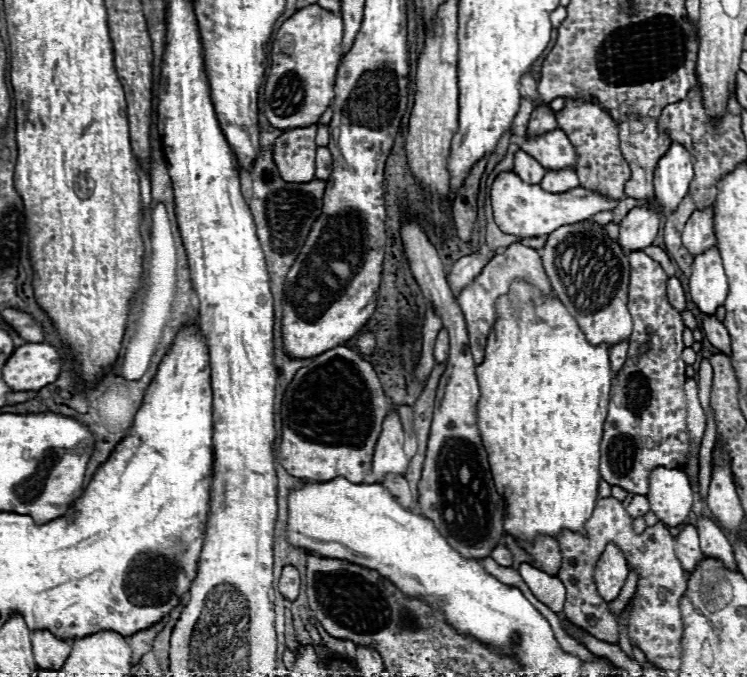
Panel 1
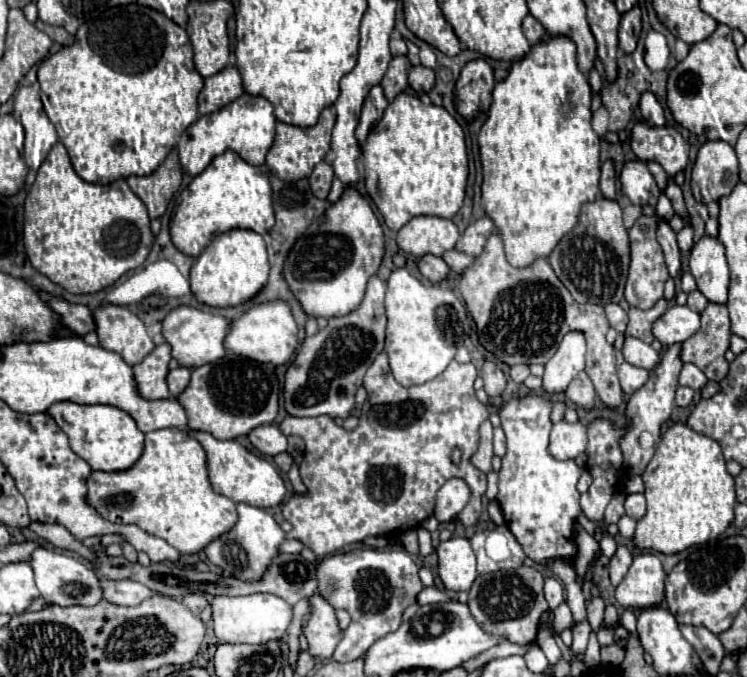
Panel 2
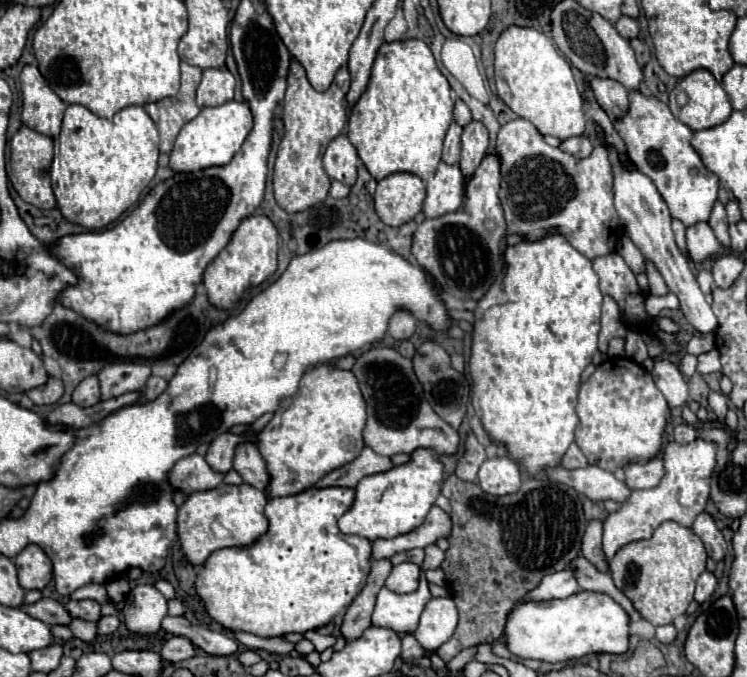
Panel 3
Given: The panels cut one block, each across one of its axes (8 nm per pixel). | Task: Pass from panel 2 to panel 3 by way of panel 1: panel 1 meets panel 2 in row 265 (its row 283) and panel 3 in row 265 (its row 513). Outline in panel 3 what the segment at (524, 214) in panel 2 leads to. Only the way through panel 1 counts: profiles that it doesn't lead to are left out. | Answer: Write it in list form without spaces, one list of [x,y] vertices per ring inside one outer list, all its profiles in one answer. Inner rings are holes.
[[[548,234],[540,240],[524,240],[516,246],[508,246],[504,252],[506,270],[502,278],[496,278],[496,282],[490,286],[486,296],[478,302],[474,310],[474,332],[472,332],[472,354],[470,354],[470,376],[472,376],[472,406],[476,414],[480,416],[484,430],[488,436],[496,442],[504,442],[510,450],[510,456],[522,464],[522,468],[530,476],[540,476],[546,466],[560,464],[562,454],[568,450],[568,446],[574,442],[574,430],[578,426],[576,416],[576,396],[580,388],[580,374],[582,370],[592,362],[594,352],[598,350],[598,332],[600,332],[600,308],[602,308],[602,292],[598,288],[598,276],[592,268],[592,262],[582,256],[562,234]]]

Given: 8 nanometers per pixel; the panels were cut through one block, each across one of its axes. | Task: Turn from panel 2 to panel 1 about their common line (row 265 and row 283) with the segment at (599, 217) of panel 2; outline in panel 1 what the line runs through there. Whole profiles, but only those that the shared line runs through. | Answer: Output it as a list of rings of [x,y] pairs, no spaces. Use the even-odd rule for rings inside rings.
[[[592,220],[560,226],[548,234],[540,256],[554,294],[578,320],[590,344],[614,346],[630,338],[632,316],[626,308],[630,264],[626,252],[618,246],[616,240],[608,238],[604,226]]]

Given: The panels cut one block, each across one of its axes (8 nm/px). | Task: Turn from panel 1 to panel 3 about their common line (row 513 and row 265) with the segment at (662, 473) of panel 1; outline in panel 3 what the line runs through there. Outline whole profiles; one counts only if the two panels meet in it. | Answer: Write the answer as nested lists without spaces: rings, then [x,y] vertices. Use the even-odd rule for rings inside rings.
[[[592,122],[592,126],[596,128],[596,136],[600,140],[600,144],[608,150],[608,158],[612,164],[612,174],[614,174],[614,206],[616,212],[620,216],[620,222],[624,226],[626,236],[636,244],[636,248],[644,254],[644,258],[648,258],[656,270],[662,274],[666,286],[670,288],[670,292],[674,292],[680,300],[680,310],[684,314],[684,318],[692,324],[692,328],[696,328],[702,334],[714,332],[718,326],[718,320],[710,308],[710,304],[704,300],[704,294],[696,282],[696,276],[688,264],[688,256],[680,252],[680,248],[674,242],[674,232],[672,232],[672,216],[670,210],[666,206],[666,202],[662,200],[662,196],[658,194],[654,182],[642,174],[628,158],[624,158],[614,146],[610,146],[604,140],[604,132],[602,128]]]

